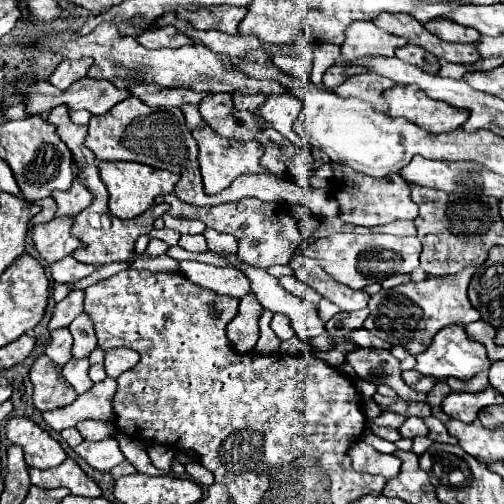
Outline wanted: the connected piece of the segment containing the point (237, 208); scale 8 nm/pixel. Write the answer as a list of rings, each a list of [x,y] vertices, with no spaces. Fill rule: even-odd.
[[[174,194],[164,196],[162,202],[170,204],[168,214],[172,214],[174,218],[200,220],[212,230],[236,236],[238,238],[238,258],[256,268],[268,268],[272,264],[290,262],[296,246],[302,242],[302,232],[298,228],[298,222],[292,216],[290,206],[286,204],[282,206],[274,202],[262,202],[258,198],[242,198],[238,202],[228,202],[228,204],[218,204],[218,206],[192,206],[192,204],[178,200]]]

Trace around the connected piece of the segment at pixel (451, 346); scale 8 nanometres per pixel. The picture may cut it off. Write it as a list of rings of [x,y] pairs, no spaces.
[[[450,326],[438,332],[432,340],[432,344],[416,354],[416,366],[414,370],[422,376],[430,376],[434,380],[446,380],[446,378],[458,378],[458,380],[470,380],[482,370],[490,368],[490,360],[486,356],[486,348],[478,342],[472,342],[464,330],[464,326]]]

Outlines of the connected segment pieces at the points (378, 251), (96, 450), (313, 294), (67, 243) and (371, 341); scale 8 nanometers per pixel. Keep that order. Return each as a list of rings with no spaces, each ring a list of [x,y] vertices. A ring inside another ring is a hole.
[[[364,232],[364,234],[332,234],[326,238],[320,238],[314,242],[306,256],[318,260],[322,270],[332,276],[336,282],[346,284],[354,290],[362,290],[370,284],[382,282],[388,276],[394,274],[410,274],[412,270],[418,268],[418,256],[422,252],[422,244],[416,236],[410,238],[400,238],[400,236],[390,236],[390,234],[374,234],[374,232]]]
[[[106,438],[100,442],[88,442],[84,440],[74,448],[74,452],[84,458],[92,468],[110,472],[114,466],[118,466],[124,460],[124,454],[120,452],[116,438]]]
[[[282,276],[282,278],[278,278],[278,282],[280,282],[280,286],[286,288],[286,292],[290,292],[292,296],[298,296],[298,298],[304,298],[304,300],[310,300],[310,302],[322,298],[316,290],[304,286],[296,276]]]
[[[52,220],[32,228],[32,240],[46,264],[54,264],[82,246],[80,240],[70,236],[72,220]]]
[[[360,328],[358,332],[352,332],[352,334],[350,334],[350,341],[359,347],[374,348],[374,350],[390,350],[390,348],[392,348],[390,342],[376,338],[374,334],[370,334],[370,332],[364,330],[364,328]]]

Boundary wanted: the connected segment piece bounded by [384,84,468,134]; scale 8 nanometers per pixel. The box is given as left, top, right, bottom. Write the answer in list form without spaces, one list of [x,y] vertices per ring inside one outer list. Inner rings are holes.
[[[396,84],[394,88],[384,92],[384,100],[390,106],[390,116],[402,116],[420,126],[422,130],[434,134],[452,132],[454,128],[460,128],[468,118],[466,108],[454,108],[446,102],[432,100],[414,84]]]

